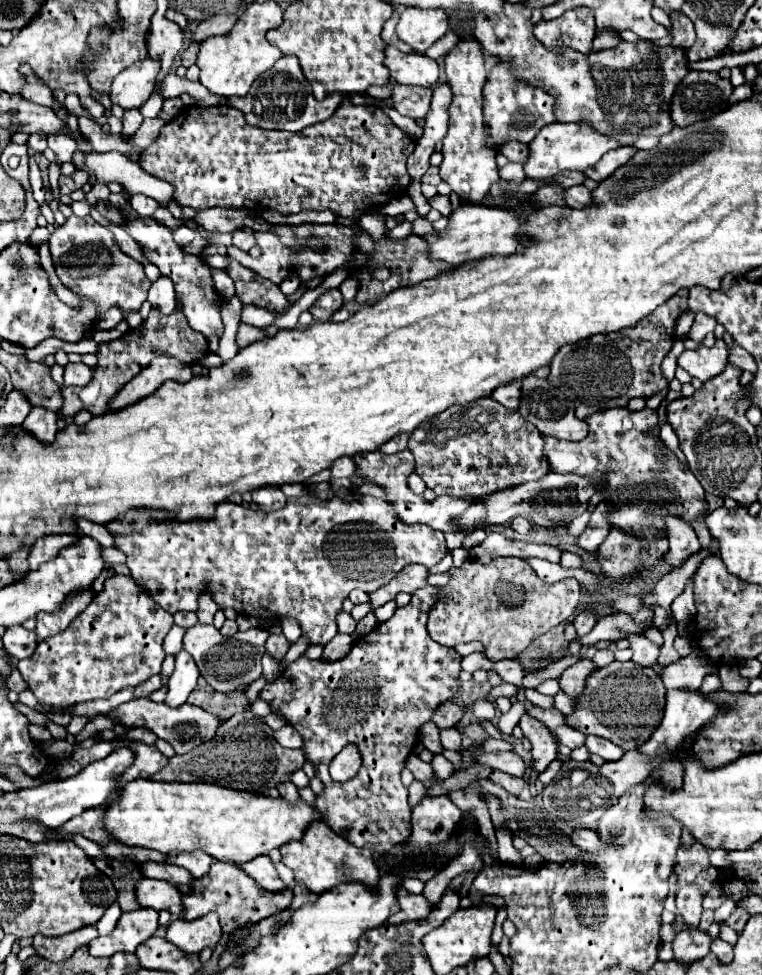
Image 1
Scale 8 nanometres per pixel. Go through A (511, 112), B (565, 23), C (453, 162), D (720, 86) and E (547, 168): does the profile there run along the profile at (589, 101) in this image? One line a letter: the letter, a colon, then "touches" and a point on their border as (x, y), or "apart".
A: touches (537, 86)
B: touches (557, 47)
C: touches (477, 41)
D: touches (672, 98)
E: touches (591, 128)

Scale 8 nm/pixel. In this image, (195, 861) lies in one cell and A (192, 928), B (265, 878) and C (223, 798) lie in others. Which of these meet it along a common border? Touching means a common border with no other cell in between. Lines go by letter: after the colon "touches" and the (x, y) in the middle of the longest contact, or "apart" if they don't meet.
A: apart
B: apart
C: touches (191, 851)

